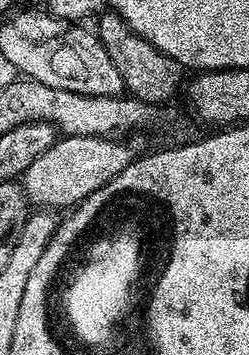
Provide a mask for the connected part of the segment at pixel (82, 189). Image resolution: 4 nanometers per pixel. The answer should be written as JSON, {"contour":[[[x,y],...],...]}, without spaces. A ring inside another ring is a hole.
{"contour":[[[62,136],[55,139],[54,145],[20,177],[23,192],[27,201],[38,210],[73,209],[88,199],[96,190],[103,188],[108,182],[120,174],[120,170],[128,167],[136,158],[130,148],[118,138],[104,136]]]}

